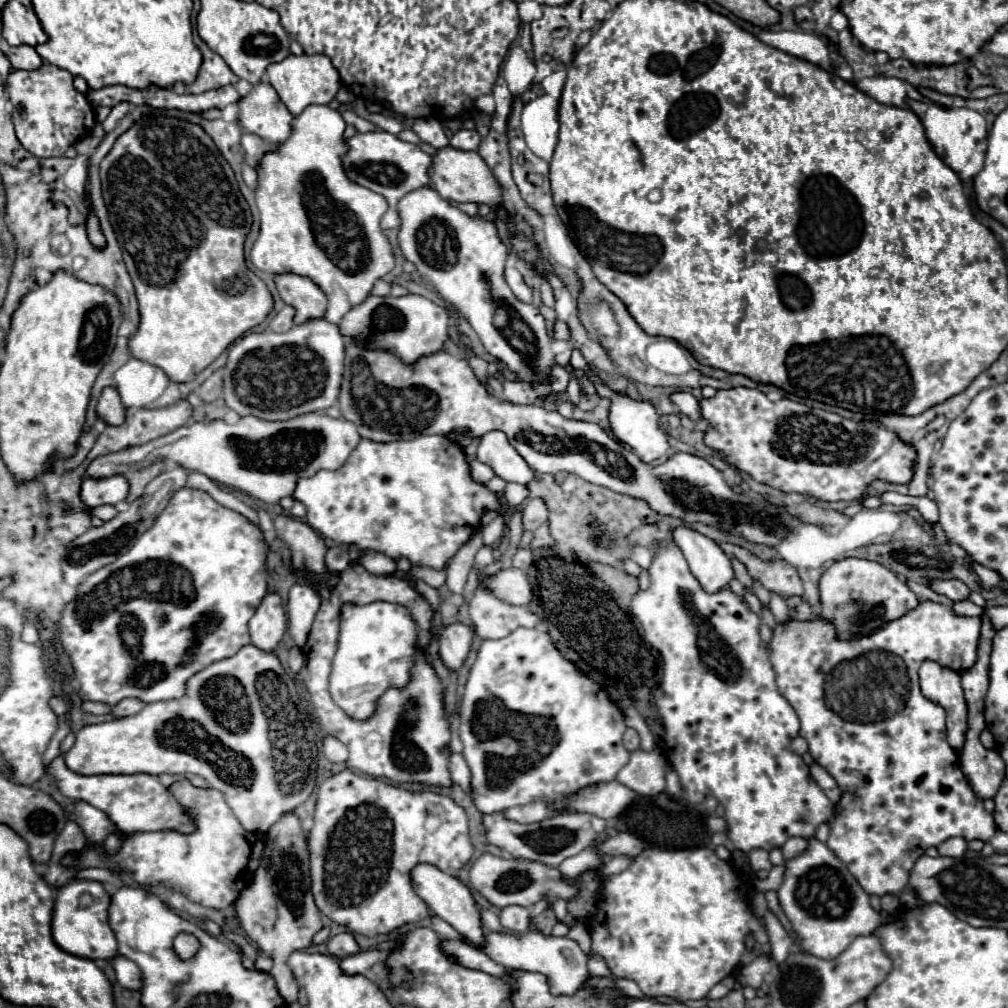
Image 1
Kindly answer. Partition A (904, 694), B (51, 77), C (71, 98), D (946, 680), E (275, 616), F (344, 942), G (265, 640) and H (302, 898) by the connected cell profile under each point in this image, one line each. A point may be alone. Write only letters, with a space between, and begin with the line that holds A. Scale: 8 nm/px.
A
B C
D
E G
F
H

